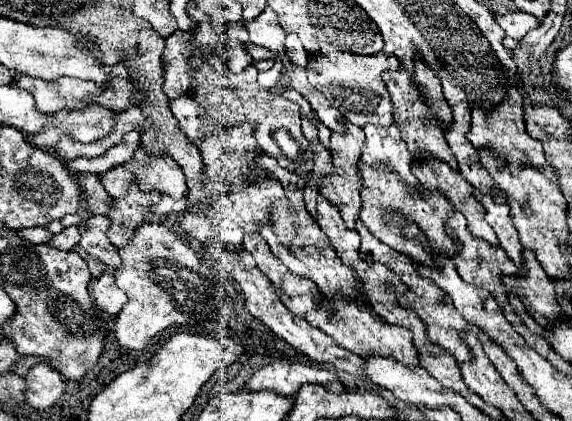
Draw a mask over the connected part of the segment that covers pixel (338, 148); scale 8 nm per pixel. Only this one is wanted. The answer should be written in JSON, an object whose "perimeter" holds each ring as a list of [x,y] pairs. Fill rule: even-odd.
{"perimeter":[[[345,121],[345,123],[347,123],[345,133],[337,133],[337,131],[331,133],[329,153],[331,153],[331,159],[333,159],[333,171],[331,171],[329,177],[323,177],[323,183],[321,183],[319,191],[325,199],[329,199],[333,205],[337,205],[343,221],[347,221],[347,227],[355,229],[355,221],[357,221],[359,211],[361,211],[361,177],[359,177],[357,163],[361,159],[361,147],[363,147],[363,141],[365,141],[365,133],[363,133],[361,127],[355,127],[349,121]]]}

